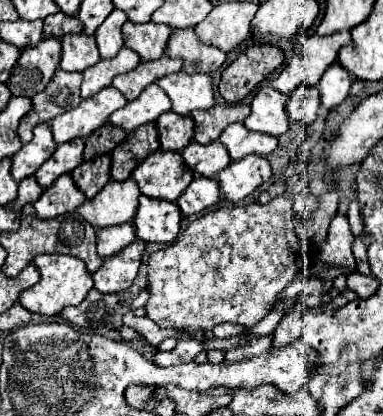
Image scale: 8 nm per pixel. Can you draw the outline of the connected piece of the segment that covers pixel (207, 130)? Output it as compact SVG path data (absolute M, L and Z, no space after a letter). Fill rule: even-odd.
M228 104L228 106L212 106L210 110L194 110L190 116L194 120L194 140L200 144L208 144L216 140L222 130L234 122L244 122L250 114L248 104Z

